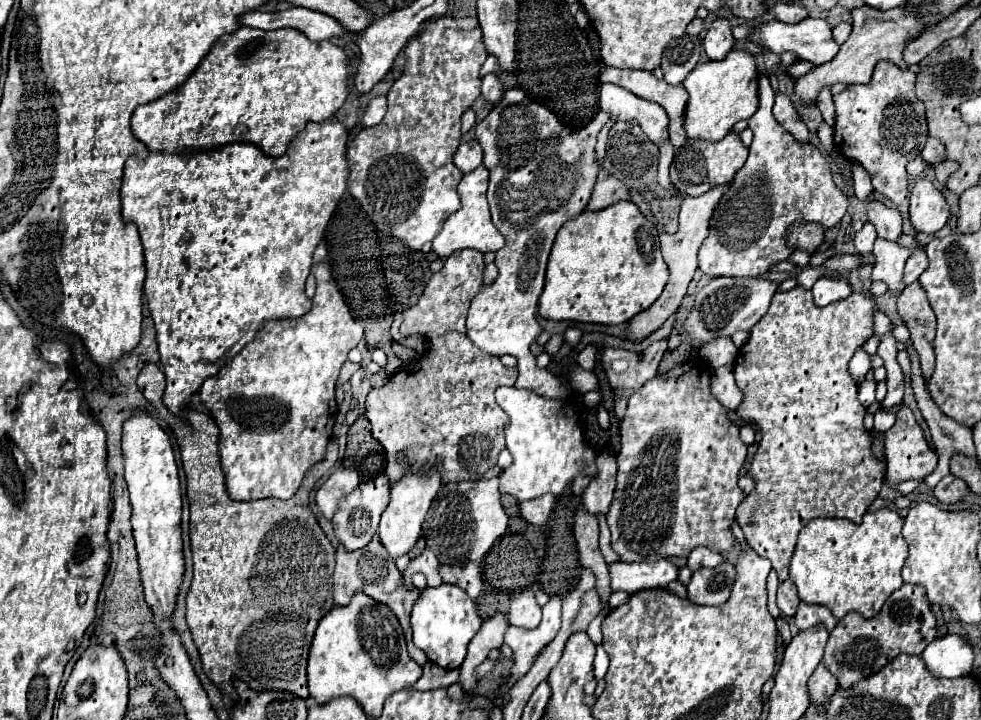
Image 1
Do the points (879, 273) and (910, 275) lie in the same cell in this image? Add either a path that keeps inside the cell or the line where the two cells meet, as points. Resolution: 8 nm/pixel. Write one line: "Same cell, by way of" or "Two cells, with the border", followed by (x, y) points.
Two cells, with the border (903, 280), (905, 264), (907, 263), (907, 260), (909, 259), (911, 253), (916, 249), (924, 249)

